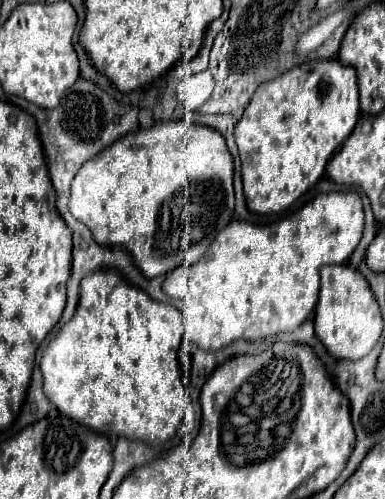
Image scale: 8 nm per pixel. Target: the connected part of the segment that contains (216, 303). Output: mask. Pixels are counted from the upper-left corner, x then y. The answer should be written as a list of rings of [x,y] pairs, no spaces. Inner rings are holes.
[[[327,192],[327,194],[319,194],[315,196],[309,204],[305,204],[297,214],[287,216],[283,220],[271,223],[269,225],[252,224],[245,220],[231,220],[229,226],[225,230],[221,230],[215,240],[211,242],[211,246],[207,248],[203,260],[195,262],[195,264],[181,264],[177,266],[171,274],[167,274],[165,282],[163,282],[163,292],[175,300],[181,316],[183,316],[183,326],[185,326],[185,336],[197,344],[201,350],[219,350],[227,344],[231,344],[233,340],[239,338],[263,338],[263,336],[271,336],[271,334],[279,334],[279,332],[293,332],[303,320],[307,320],[307,316],[315,310],[315,302],[319,296],[319,272],[323,266],[327,264],[343,264],[349,260],[349,256],[353,254],[353,250],[357,248],[361,234],[363,234],[363,224],[365,224],[365,214],[363,214],[363,206],[361,206],[361,198],[357,192]]]

